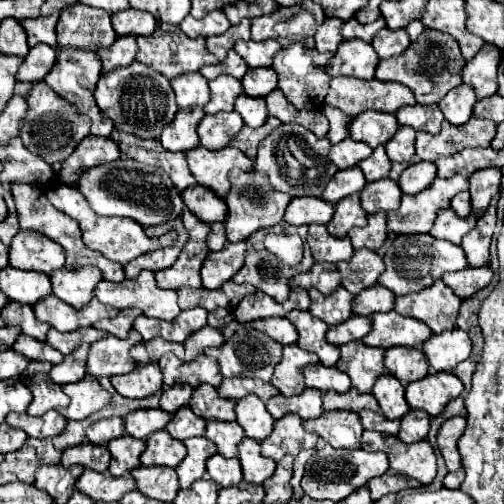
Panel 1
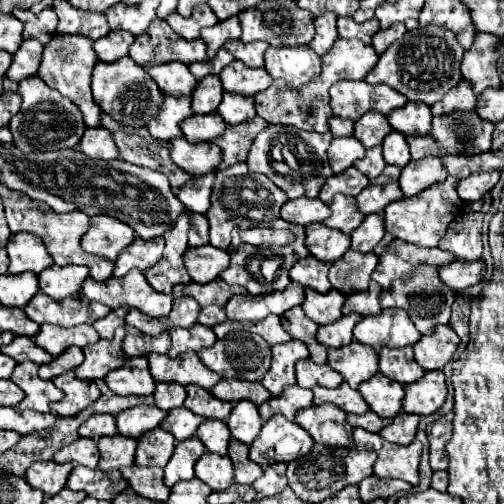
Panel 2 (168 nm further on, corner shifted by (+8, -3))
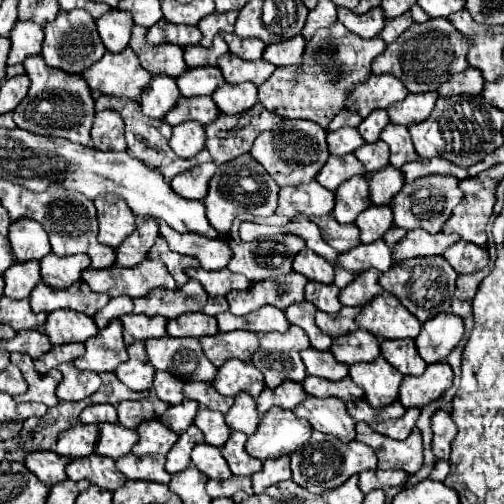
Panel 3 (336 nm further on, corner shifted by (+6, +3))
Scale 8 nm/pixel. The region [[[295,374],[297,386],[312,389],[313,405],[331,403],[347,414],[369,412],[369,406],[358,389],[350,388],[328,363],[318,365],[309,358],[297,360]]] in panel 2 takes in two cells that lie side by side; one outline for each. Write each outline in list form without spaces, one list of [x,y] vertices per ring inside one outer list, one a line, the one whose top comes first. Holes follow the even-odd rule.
[[[309,358],[297,360],[295,374],[297,386],[307,389],[316,386],[333,389],[340,387],[340,384],[344,382],[342,375],[330,367],[328,363],[318,365]]]
[[[342,382],[340,387],[328,389],[321,386],[311,388],[313,392],[313,405],[334,404],[347,414],[365,414],[369,412],[363,396],[358,389],[350,388],[348,383]]]

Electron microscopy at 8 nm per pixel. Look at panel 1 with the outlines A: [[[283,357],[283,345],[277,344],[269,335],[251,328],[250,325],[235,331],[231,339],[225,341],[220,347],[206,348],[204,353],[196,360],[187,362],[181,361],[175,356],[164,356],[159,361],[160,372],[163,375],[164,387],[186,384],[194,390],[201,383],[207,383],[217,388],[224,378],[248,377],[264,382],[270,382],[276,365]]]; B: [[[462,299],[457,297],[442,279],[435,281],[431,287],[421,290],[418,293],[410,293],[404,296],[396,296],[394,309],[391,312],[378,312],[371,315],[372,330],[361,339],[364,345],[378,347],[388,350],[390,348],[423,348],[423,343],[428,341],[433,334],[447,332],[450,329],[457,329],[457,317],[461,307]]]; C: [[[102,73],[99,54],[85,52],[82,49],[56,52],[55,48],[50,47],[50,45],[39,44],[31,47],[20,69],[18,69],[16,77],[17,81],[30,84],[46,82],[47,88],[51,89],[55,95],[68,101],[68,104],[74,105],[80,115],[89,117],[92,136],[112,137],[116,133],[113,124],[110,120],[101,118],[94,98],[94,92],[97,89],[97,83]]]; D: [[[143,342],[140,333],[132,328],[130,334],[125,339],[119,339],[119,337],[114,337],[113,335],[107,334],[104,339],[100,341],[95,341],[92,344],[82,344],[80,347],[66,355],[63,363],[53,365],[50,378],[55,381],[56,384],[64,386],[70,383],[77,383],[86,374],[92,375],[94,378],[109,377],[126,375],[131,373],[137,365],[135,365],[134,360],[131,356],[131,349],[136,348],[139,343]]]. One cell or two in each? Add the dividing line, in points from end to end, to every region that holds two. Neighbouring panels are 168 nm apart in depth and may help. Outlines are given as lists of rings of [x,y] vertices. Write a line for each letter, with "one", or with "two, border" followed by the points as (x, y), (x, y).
A: two, border (203, 354), (209, 356), (218, 364), (219, 370), (224, 377)
B: two, border (393, 311), (395, 310), (401, 315), (421, 320), (433, 333)
C: two, border (57, 52), (55, 65), (44, 78), (45, 81)
D: two, border (90, 344), (87, 350), (85, 365), (87, 373)

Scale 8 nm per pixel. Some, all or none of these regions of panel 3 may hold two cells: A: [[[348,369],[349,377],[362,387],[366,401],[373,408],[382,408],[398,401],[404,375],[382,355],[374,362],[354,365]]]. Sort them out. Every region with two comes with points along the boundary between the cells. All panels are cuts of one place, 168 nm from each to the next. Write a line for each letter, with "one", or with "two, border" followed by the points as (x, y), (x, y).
A: one

